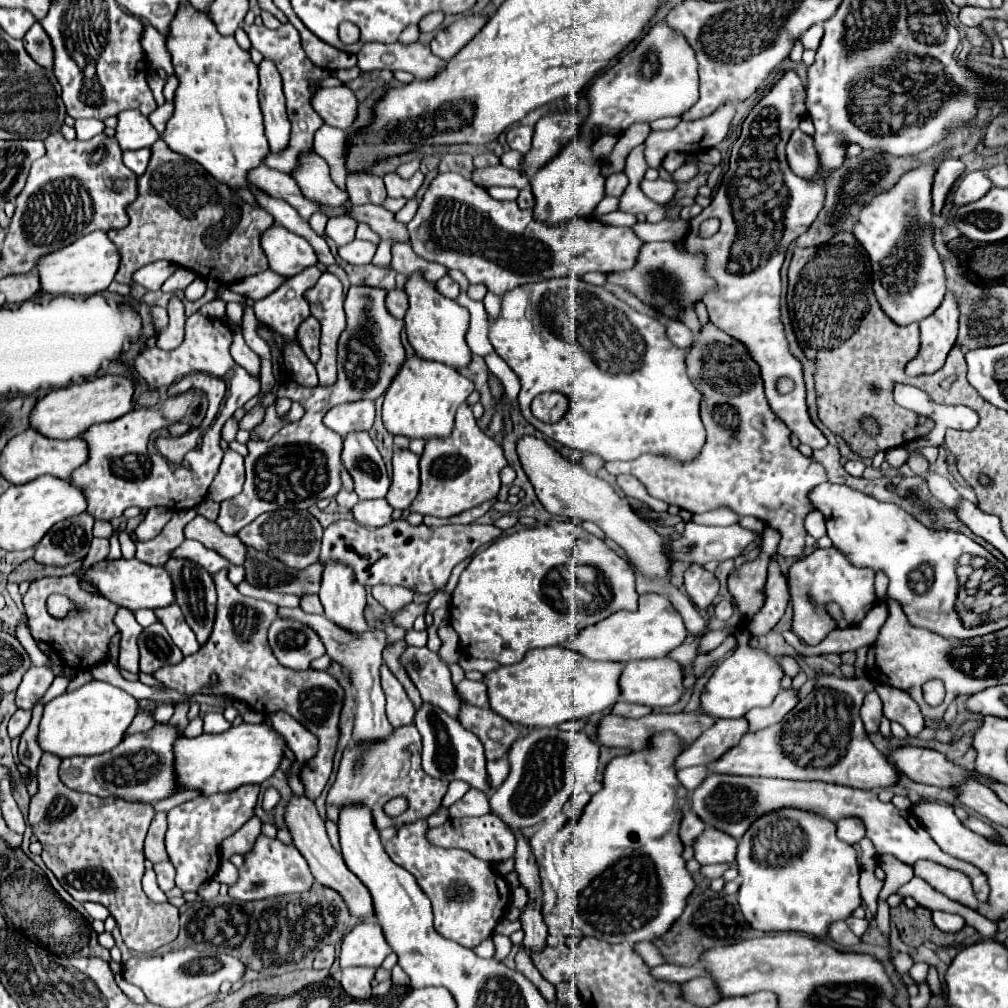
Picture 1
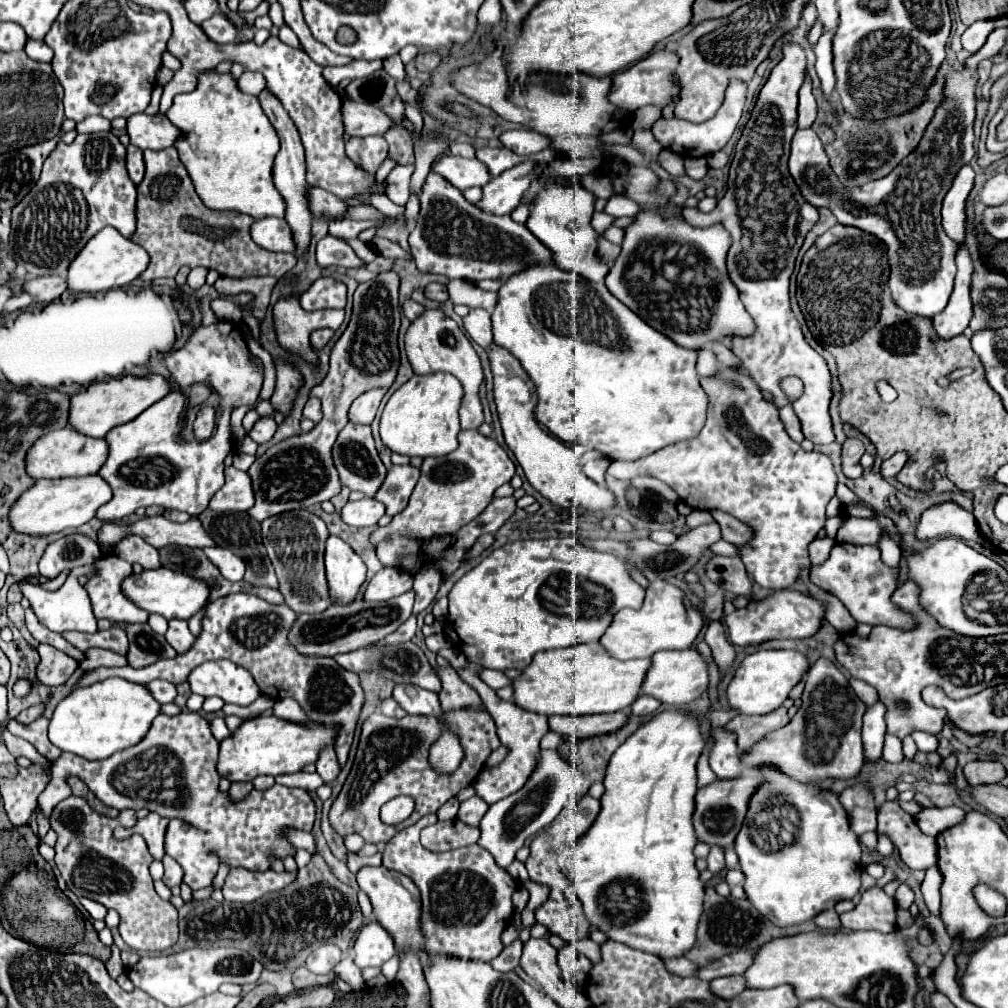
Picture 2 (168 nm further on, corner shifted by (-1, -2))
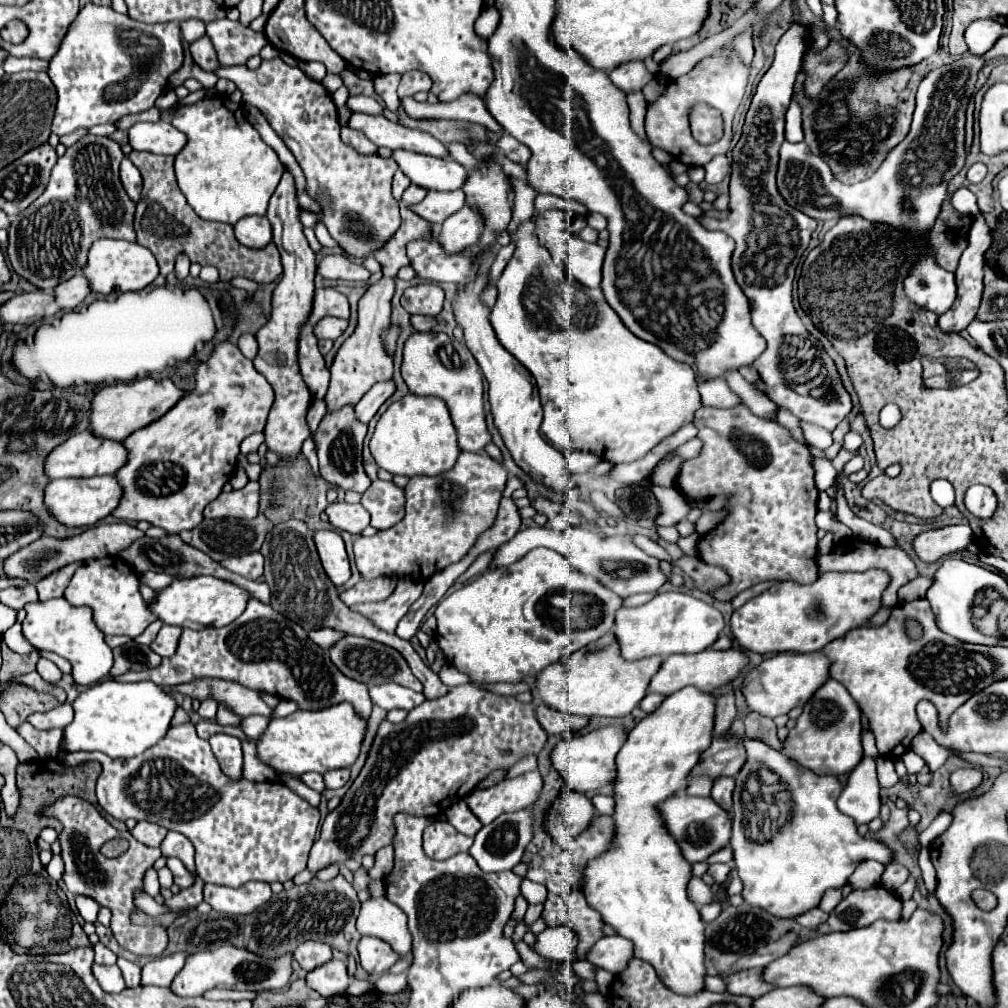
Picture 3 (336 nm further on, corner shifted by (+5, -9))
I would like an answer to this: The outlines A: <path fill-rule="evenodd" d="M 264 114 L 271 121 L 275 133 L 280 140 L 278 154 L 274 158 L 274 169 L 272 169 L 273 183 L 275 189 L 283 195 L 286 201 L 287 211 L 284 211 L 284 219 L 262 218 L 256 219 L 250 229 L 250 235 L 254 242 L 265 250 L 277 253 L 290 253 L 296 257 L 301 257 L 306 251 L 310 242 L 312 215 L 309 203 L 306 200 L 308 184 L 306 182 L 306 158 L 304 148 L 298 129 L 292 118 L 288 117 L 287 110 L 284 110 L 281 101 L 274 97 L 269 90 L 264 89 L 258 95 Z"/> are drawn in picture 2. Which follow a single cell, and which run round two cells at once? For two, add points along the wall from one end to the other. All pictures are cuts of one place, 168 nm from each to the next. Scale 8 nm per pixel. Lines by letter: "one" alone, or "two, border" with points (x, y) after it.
A: two, border (284, 218), (293, 234), (292, 237), (295, 242), (294, 253)

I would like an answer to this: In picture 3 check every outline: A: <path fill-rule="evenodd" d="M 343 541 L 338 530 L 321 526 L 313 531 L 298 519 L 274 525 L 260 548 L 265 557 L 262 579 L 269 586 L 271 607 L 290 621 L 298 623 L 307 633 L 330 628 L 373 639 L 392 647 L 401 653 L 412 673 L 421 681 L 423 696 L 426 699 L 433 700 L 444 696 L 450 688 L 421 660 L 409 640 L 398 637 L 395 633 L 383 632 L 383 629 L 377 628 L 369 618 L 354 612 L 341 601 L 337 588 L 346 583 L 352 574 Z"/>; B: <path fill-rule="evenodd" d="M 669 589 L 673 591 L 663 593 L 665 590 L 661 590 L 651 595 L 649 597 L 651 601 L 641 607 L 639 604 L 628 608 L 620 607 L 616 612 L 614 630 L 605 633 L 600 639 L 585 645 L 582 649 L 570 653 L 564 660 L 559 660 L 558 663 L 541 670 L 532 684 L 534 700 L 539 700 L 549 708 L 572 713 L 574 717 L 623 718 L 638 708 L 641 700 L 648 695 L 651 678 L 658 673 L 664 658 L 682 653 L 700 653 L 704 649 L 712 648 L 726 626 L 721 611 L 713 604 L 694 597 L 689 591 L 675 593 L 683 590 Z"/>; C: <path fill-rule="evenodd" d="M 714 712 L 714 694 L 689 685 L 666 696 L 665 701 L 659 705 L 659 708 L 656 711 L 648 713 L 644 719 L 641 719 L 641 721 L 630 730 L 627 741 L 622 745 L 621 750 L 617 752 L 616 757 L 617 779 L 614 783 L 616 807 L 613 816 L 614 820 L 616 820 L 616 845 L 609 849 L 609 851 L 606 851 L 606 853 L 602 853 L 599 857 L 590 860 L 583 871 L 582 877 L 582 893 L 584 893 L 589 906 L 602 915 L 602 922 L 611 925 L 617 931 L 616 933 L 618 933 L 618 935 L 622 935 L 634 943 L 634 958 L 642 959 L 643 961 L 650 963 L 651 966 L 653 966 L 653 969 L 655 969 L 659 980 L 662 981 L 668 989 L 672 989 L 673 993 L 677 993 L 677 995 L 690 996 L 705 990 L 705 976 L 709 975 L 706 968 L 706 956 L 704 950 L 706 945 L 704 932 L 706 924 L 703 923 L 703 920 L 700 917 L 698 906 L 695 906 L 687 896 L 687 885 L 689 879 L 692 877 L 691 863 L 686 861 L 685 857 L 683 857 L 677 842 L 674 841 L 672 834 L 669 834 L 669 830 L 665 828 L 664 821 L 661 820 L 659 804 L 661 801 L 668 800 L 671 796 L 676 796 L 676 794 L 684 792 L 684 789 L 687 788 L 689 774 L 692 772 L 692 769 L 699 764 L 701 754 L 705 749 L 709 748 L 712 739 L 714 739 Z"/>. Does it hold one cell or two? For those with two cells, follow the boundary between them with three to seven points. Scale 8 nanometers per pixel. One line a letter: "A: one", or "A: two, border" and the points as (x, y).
A: two, border (313, 531), (312, 541), (316, 548), (320, 565), (328, 578), (337, 587)
B: two, border (614, 630), (613, 634), (617, 639), (620, 654), (626, 660), (654, 655), (663, 658)
C: one

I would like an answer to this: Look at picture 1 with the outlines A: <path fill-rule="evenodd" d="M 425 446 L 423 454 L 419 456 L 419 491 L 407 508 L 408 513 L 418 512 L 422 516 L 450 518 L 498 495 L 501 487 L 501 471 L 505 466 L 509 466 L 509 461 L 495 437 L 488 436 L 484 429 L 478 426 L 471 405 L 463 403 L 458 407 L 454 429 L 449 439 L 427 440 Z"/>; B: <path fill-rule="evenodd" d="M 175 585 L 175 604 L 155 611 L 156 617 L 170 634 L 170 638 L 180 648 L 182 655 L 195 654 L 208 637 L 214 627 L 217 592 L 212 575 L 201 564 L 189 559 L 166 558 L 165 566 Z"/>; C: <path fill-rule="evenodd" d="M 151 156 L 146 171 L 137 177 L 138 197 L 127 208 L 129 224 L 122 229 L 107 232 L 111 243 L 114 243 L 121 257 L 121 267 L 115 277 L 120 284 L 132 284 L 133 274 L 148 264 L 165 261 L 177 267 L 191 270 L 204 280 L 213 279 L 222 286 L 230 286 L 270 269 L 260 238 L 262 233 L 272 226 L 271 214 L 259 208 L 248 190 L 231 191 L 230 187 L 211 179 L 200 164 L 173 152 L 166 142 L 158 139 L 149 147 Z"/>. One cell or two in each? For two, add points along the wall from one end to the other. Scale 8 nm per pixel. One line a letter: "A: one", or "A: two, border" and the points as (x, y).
A: one
B: two, border (176, 603), (187, 625), (201, 644)
C: one

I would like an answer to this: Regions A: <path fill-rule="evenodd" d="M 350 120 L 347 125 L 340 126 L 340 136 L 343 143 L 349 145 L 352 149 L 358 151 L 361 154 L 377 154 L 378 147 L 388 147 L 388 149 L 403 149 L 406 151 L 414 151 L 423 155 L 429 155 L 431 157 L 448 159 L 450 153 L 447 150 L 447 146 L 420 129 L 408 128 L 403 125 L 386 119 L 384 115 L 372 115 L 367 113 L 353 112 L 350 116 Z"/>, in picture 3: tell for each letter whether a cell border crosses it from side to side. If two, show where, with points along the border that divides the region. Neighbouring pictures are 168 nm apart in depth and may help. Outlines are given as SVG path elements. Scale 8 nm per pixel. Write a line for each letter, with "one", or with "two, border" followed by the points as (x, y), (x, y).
A: two, border (348, 123), (350, 127), (360, 130), (378, 146)

